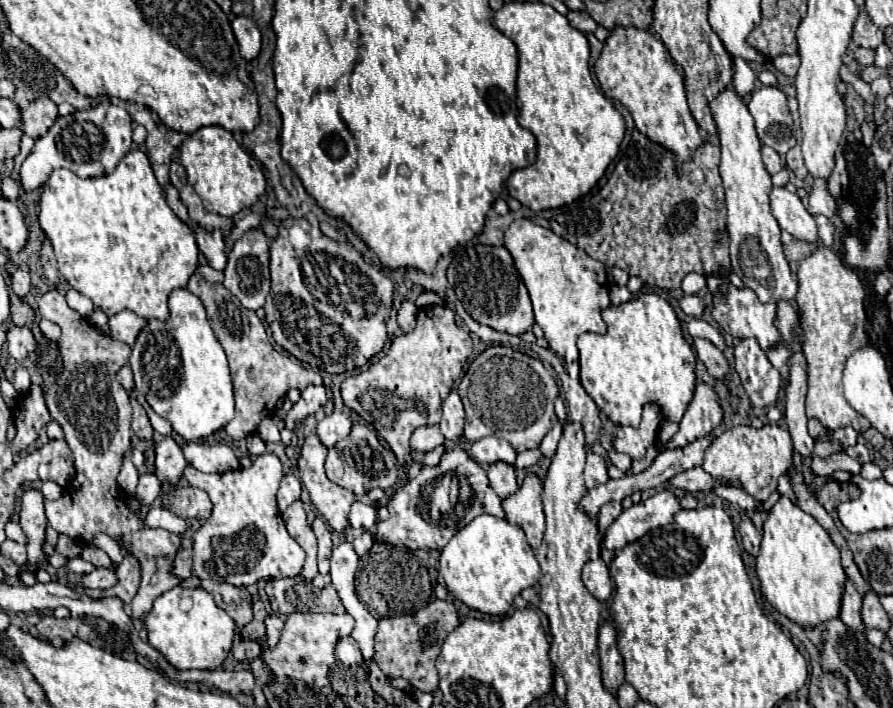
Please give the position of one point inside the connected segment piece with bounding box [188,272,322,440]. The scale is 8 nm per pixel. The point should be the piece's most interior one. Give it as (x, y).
(262, 375)

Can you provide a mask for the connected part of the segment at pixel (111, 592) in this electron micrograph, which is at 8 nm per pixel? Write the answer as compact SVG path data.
M126 552L124 560L116 566L116 574L118 574L118 584L108 588L108 590L92 590L92 588L84 588L84 592L92 598L104 598L104 596L120 596L124 604L130 604L132 598L138 592L140 586L140 566L138 560L134 558L134 554Z

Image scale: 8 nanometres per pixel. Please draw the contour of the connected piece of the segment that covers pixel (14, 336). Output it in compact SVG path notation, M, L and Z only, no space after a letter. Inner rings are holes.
M12 326L8 330L8 352L10 352L12 358L22 362L34 350L36 350L36 340L34 340L30 328L26 328L26 326Z

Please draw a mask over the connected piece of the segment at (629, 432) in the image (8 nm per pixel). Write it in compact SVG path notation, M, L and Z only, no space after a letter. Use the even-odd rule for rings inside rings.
M646 404L642 412L640 428L620 426L618 436L614 438L616 452L624 452L632 456L632 460L640 460L646 454L646 448L656 442L658 428L662 424L662 414L656 404Z

